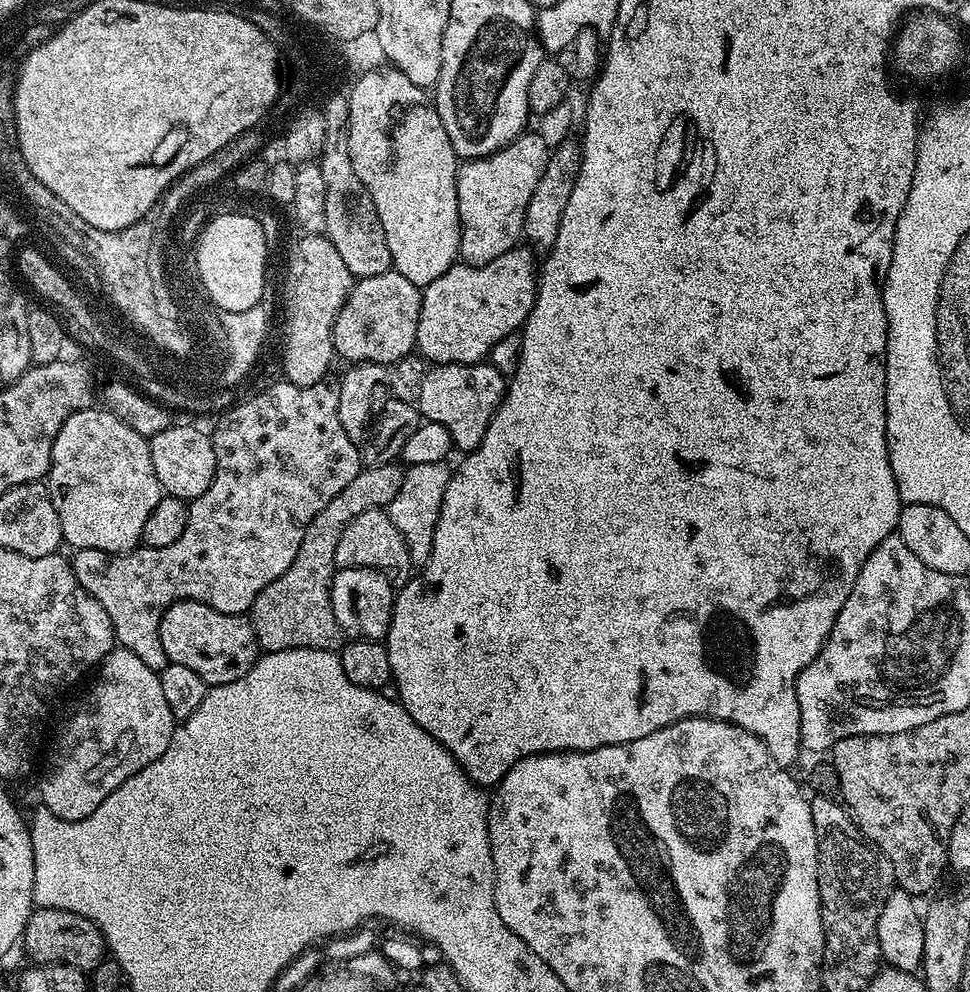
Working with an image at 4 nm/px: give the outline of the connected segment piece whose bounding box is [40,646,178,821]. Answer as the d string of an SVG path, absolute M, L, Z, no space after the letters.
M117 646L100 663L98 675L100 677L57 732L50 750L50 771L40 784L41 803L54 815L68 821L90 816L122 782L150 766L154 758L161 756L174 743L172 731L178 721L170 714L157 669L146 666L146 662L138 659L138 654L130 654L130 650Z

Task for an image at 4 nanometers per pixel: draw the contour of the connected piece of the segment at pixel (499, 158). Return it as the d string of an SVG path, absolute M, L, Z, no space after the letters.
M528 130L502 150L477 160L463 161L457 167L456 193L458 194L458 214L460 215L459 259L463 263L494 262L494 258L506 254L521 243L526 206L530 202L530 194L534 194L534 186L538 186L538 178L542 178L542 170L546 170L549 155L549 146L546 142L542 142L539 131Z

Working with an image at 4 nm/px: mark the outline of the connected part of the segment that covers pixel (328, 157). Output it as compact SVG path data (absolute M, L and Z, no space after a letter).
M330 98L324 100L322 106L326 142L322 142L318 163L326 182L326 226L323 235L334 242L334 250L338 250L342 262L346 262L346 270L350 270L354 278L386 274L393 271L390 246L386 246L386 234L382 230L382 222L378 222L378 210L374 210L374 198L370 198L370 190L362 186L362 178L358 178L354 162L350 162L348 99Z

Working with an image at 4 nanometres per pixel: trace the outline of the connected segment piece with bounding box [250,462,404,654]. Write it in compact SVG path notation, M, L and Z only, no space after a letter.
M396 462L379 464L373 468L361 467L360 473L341 492L334 494L334 498L330 498L330 502L326 502L326 506L322 506L318 514L314 514L310 526L306 526L306 534L302 534L302 546L298 546L298 554L294 554L294 562L290 562L290 570L286 570L282 578L270 582L270 586L266 586L262 594L258 594L258 598L254 598L252 603L250 609L252 628L256 631L256 641L264 652L280 653L291 648L313 648L326 650L330 654L339 653L342 647L342 633L332 609L332 578L338 571L336 567L338 538L344 527L358 514L371 508L387 509L394 494L398 494L398 490L402 487L403 477L404 468Z

